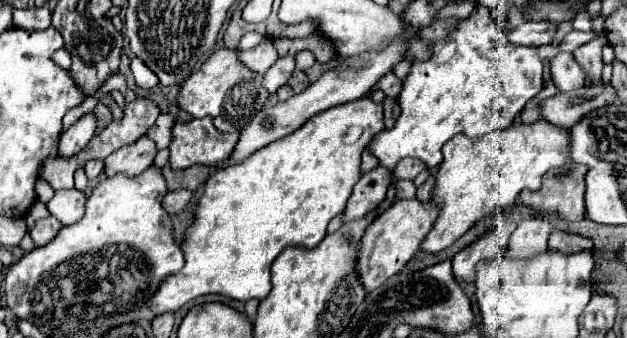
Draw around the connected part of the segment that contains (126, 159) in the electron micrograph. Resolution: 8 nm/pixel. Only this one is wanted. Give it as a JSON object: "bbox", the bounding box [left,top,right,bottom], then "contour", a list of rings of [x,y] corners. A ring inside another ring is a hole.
{"bbox":[105,136,157,178],"contour":[[[143,136],[137,142],[123,146],[117,152],[113,152],[111,156],[107,156],[105,158],[105,174],[107,176],[123,174],[127,178],[139,176],[153,164],[155,154],[157,154],[155,142],[151,142],[147,136]]]}

